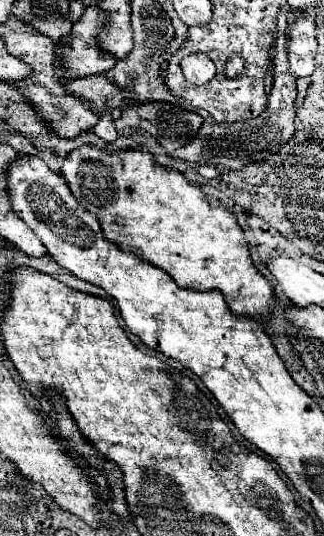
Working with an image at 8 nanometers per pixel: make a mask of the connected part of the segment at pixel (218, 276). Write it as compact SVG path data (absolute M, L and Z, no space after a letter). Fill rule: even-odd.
M84 144L64 158L62 178L66 180L78 204L98 216L104 236L110 242L118 244L120 250L134 252L146 262L166 270L178 286L192 290L216 288L224 294L234 314L250 316L256 320L266 318L270 308L276 304L270 282L254 268L250 260L248 244L236 222L236 216L218 198L210 200L200 186L190 184L182 172L160 166L152 152L142 148L114 150L110 146L98 148L92 144Z

